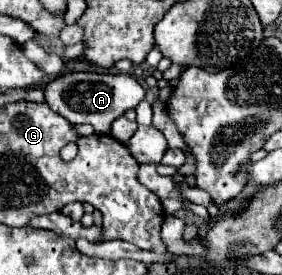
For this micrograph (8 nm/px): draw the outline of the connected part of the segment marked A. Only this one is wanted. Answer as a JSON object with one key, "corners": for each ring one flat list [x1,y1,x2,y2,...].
{"corners":[[70,72,44,86,46,104,72,124,92,124,98,134,106,134,116,118,126,110,136,108,144,98,144,88,130,74,98,74,98,72]]}

